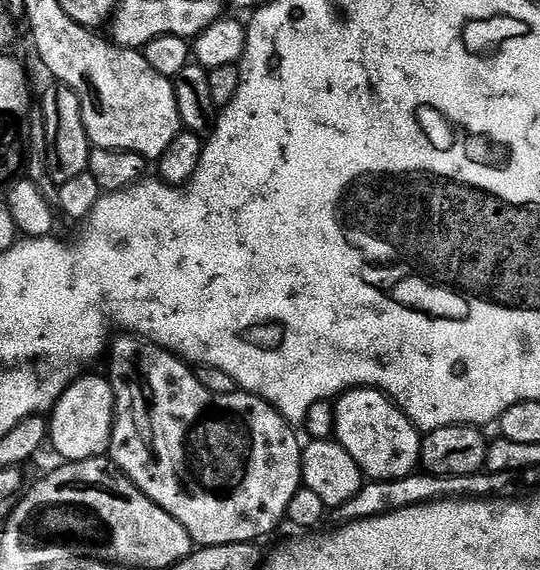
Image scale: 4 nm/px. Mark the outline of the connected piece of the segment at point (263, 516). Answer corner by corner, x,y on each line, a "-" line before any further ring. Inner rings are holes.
137,335
122,336
126,337
118,337
115,341
113,338
108,345
108,380
114,389
118,412
112,438
114,464
142,494
168,511
168,515
172,515
172,519
188,531
195,546
261,542
261,537
268,536
278,524
286,521
288,503
292,503
292,495
296,495
302,485
303,446
298,445
298,437
294,434
297,432
276,410
263,408
266,429
274,433
274,461
270,461
262,473
262,467
256,467
258,461
252,459
246,483
230,501
192,497
190,491
184,491
178,485
182,473
178,465
182,449
182,423
194,423
194,429
184,437
184,443
194,445
184,449
190,451
188,455
202,455
202,461
210,465
222,465
222,459
216,455
216,439
222,440
220,448
224,453
232,453
234,459
238,451
234,447
245,447
253,442
254,425
242,413
221,413
214,406
215,394
200,383
197,372
181,356

